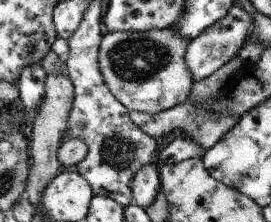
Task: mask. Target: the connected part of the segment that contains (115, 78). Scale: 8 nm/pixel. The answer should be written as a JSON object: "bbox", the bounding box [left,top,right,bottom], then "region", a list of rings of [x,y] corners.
{"bbox":[99,29,193,113],"region":[[[176,29],[108,32],[99,46],[99,67],[110,92],[129,111],[159,113],[187,100],[193,76],[184,55],[189,40]]]}

